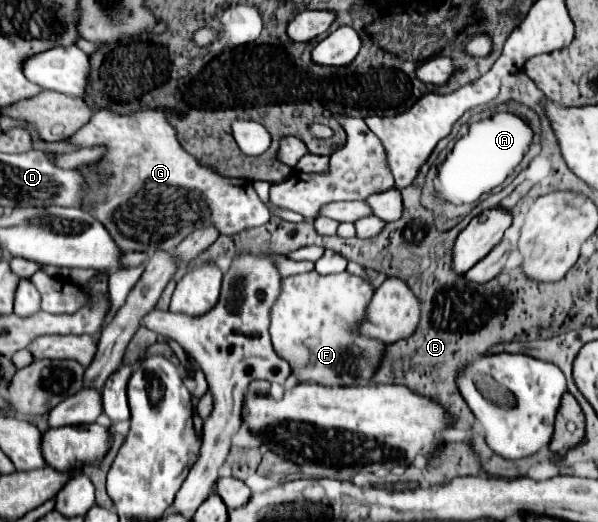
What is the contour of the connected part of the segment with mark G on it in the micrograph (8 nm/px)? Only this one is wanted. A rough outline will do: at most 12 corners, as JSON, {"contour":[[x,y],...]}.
{"contour":[[98,110],[94,210],[124,252],[270,220],[252,182],[176,140],[164,110]]}

